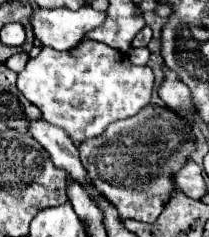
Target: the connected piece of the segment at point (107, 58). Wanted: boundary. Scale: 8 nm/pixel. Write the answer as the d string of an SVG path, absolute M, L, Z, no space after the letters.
M84 39L76 49L70 51L56 51L50 47L44 47L40 55L32 57L22 73L18 73L18 89L24 93L24 97L34 103L40 111L44 121L50 125L62 127L74 141L74 145L80 145L82 141L90 137L98 137L104 133L104 129L120 119L128 119L136 115L142 107L146 107L152 99L152 89L154 89L154 71L144 65L136 67L128 61L128 57L112 49L106 43L94 41L94 39Z

